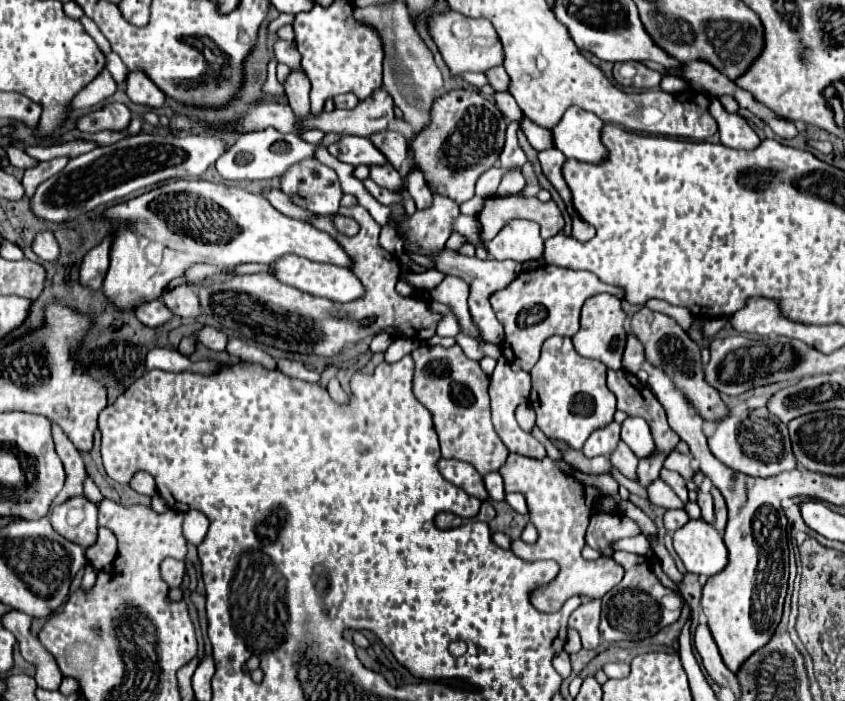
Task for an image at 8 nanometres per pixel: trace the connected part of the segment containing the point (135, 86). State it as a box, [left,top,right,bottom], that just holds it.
[126,71,164,109]

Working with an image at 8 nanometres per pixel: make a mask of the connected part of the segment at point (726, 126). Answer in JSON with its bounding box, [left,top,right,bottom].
[710,99,760,151]

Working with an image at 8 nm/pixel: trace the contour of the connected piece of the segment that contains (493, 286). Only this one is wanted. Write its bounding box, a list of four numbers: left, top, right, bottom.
[430,249,522,345]

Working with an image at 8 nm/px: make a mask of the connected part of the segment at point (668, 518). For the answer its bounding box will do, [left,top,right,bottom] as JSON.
[664,509,688,533]

